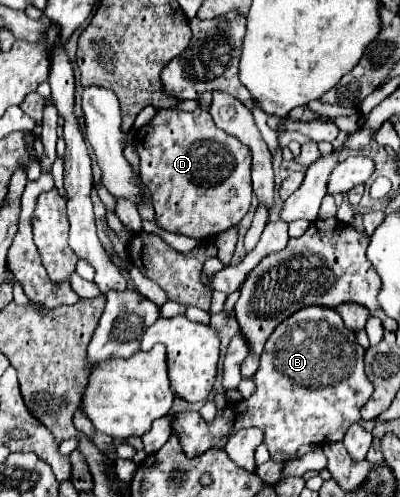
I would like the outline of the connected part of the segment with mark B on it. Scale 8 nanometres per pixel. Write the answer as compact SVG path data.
M319 305L303 307L279 323L269 335L259 369L253 375L257 389L249 399L229 405L213 423L205 423L195 411L177 413L173 431L179 433L183 451L195 457L211 447L223 449L229 435L243 427L259 427L265 433L263 443L271 459L287 463L305 443L321 443L321 439L329 443L343 441L353 423L365 423L367 429L373 427L371 421L363 421L359 415L359 409L373 393L363 359L365 349L357 343L355 331L345 327L335 309Z

